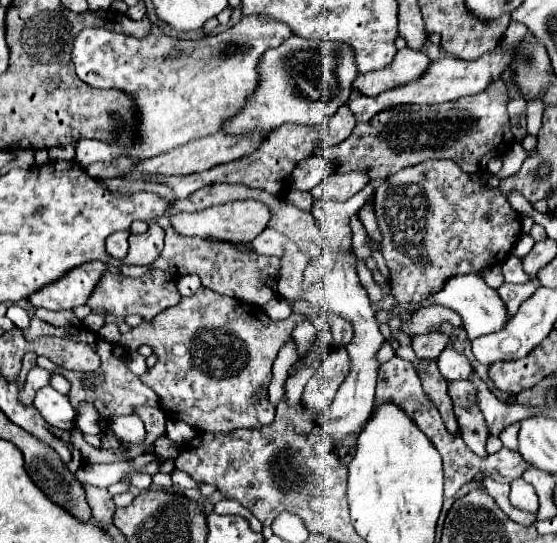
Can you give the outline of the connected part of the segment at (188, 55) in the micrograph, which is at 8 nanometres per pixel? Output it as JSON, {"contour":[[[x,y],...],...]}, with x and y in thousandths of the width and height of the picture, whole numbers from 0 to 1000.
{"contour":[[[434,29],[434,37],[399,63],[366,74],[312,74],[273,52],[262,74],[194,59],[187,52],[151,52],[129,85],[129,114],[147,151],[169,162],[212,162],[233,169],[251,203],[251,258],[237,273],[201,269],[172,258],[136,265],[136,295],[151,306],[172,295],[197,295],[215,284],[233,291],[276,291],[341,258],[388,247],[442,184],[463,166],[467,107],[481,88],[503,85],[528,66],[524,52],[481,29]]]}

